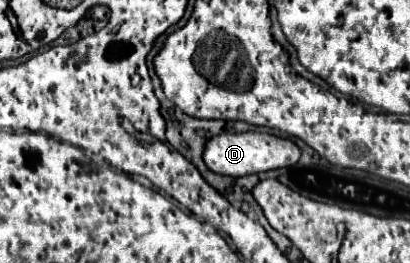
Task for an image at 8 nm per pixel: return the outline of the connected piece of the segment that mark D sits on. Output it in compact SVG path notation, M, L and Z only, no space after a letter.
M223 133L207 141L203 159L207 167L219 175L231 175L231 177L243 177L251 173L265 173L271 169L291 167L299 161L301 149L285 137L277 137L271 133Z

